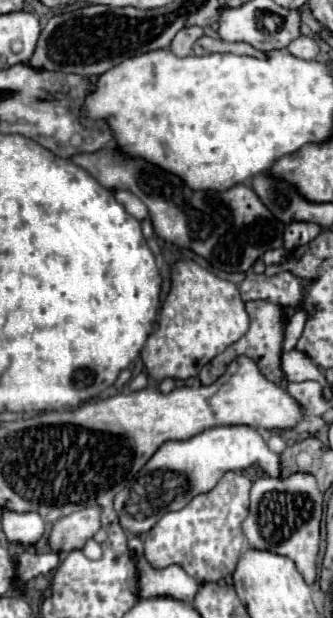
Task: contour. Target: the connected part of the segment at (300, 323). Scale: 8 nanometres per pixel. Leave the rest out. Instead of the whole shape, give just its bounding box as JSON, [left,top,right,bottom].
[282,308,306,352]

